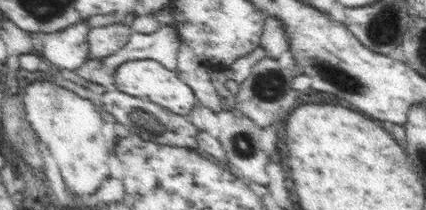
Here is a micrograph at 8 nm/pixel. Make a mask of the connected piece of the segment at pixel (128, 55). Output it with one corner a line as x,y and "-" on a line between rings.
164,25
158,31
146,35
132,32
128,41
114,54
103,59
101,67
113,76
120,65
137,59
153,59
166,69
177,72
180,39
172,25

